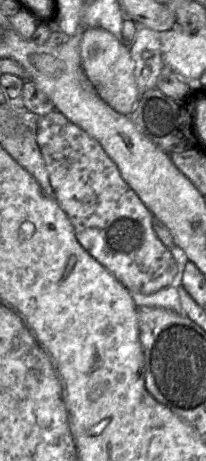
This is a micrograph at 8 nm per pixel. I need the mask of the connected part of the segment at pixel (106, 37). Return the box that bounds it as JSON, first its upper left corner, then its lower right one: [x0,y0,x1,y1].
[80,28,139,116]

